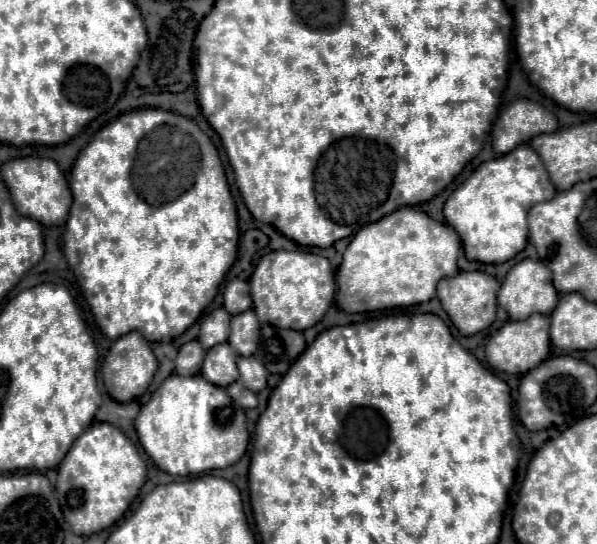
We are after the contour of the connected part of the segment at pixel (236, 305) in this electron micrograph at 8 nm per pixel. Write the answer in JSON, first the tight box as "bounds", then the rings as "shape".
{"bounds":[223,280,253,314],"shape":[[[231,280],[223,290],[223,308],[229,314],[241,314],[253,306],[253,300],[249,296],[249,284],[245,280]]]}

